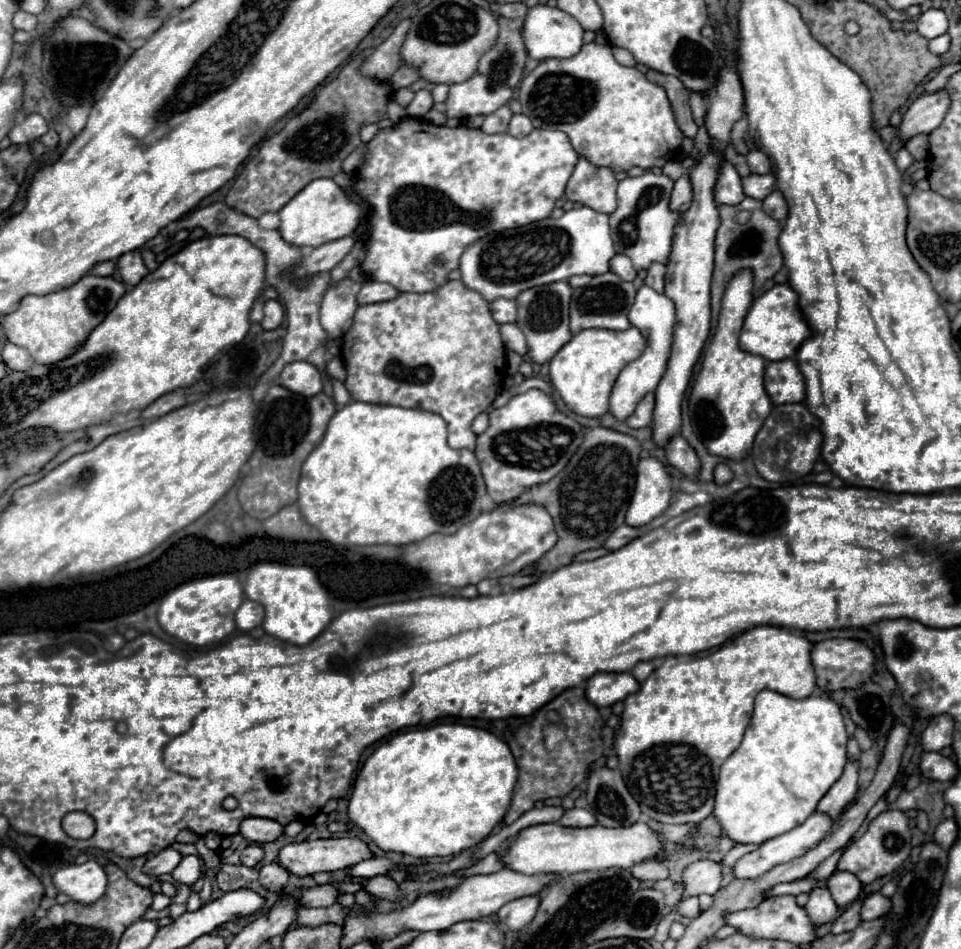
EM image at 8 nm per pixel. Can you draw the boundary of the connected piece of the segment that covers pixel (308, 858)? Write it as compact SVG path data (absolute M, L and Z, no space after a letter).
M327 838L327 840L305 840L305 842L293 842L287 844L285 848L281 848L277 862L295 876L313 876L317 872L335 872L335 870L343 870L343 868L351 868L355 864L359 864L361 860L371 858L371 850L369 846L359 840L359 838Z

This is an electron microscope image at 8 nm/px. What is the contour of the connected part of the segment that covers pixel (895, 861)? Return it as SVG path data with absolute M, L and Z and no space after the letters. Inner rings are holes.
M885 810L881 812L875 820L871 820L867 832L855 840L849 842L845 852L841 854L837 868L833 872L853 872L861 884L871 884L875 878L885 876L899 868L903 860L911 852L911 828L909 828L909 818L901 814L901 810ZM895 812L895 814L889 814Z

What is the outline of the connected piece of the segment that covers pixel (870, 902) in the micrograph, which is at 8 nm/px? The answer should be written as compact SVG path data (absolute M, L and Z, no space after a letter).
M875 892L875 894L865 898L863 908L861 908L861 918L863 920L875 920L875 918L883 916L887 910L889 910L889 898Z

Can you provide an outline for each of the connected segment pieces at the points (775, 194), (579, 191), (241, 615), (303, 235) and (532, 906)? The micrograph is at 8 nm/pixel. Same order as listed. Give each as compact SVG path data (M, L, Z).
M773 190L773 192L763 200L763 208L765 208L765 212L769 212L769 216L773 216L775 220L787 218L787 204L785 204L785 198L781 196L779 190Z
M579 156L577 166L567 182L565 196L571 202L579 202L603 214L611 214L617 208L615 188L617 180L611 168L597 168Z
M243 600L243 604L235 612L235 626L241 632L249 632L249 630L261 626L261 622L263 622L263 608L261 608L261 604L257 604L253 600Z
M319 178L319 180L309 182L291 202L287 202L281 208L279 216L281 216L279 232L285 242L303 246L303 248L317 248L321 244L339 240L343 236L349 236L351 232L355 232L355 228L363 216L363 208L331 178Z
M527 896L505 904L497 912L497 916L499 916L499 922L507 926L507 930L519 932L523 926L527 926L533 920L537 908L539 908L539 896Z

